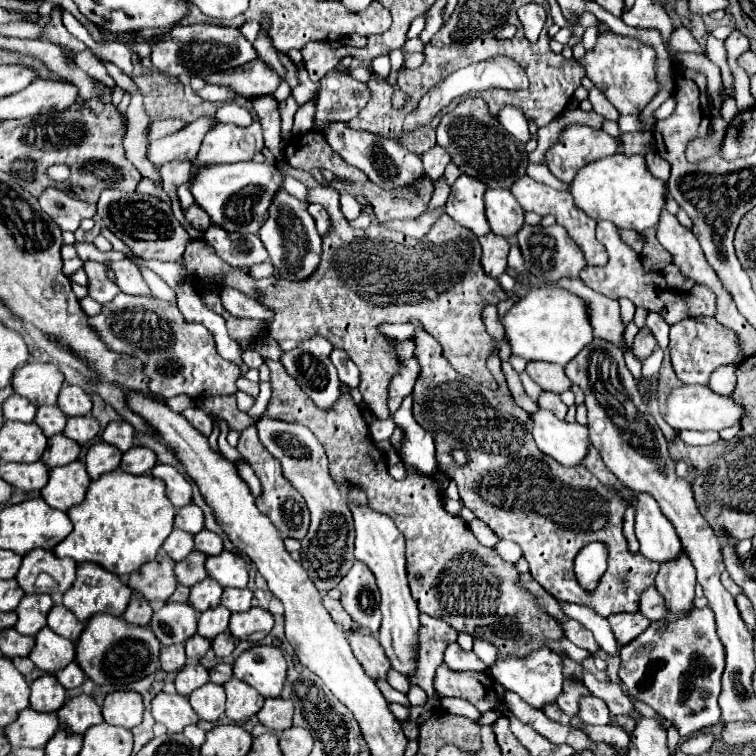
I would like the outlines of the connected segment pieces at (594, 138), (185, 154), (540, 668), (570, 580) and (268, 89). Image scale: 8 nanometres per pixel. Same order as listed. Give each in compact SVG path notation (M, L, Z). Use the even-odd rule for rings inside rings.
M570 124L546 150L546 166L558 180L570 184L584 164L616 154L618 144L620 140L602 130L584 124Z
M198 118L196 122L188 124L180 132L164 136L156 142L150 142L148 150L146 150L146 158L154 166L162 166L172 160L178 160L178 162L190 160L192 162L198 154L198 148L202 144L208 128L212 128L212 124L214 124L212 118Z
M548 648L534 650L528 656L514 656L514 654L502 656L500 654L496 658L496 662L490 666L490 670L492 670L494 678L500 678L508 690L518 692L518 696L524 702L532 704L534 708L542 708L548 702L556 702L556 696L560 696L560 692L562 692L562 682L564 682L562 656Z
M418 320L410 322L416 326L414 358L420 364L420 374L412 390L414 418L424 430L432 432L436 444L436 464L450 480L456 482L464 506L470 508L478 520L490 526L498 538L512 540L522 548L522 556L530 564L532 578L558 602L592 604L592 608L596 608L596 612L604 618L618 612L638 612L640 594L654 584L658 564L644 560L642 554L630 556L626 538L622 534L626 500L616 490L608 490L604 484L600 484L598 478L584 466L566 468L536 448L532 440L532 420L528 420L528 414L516 406L500 370L500 358L496 354L490 358L490 370L500 386L498 390L488 390L460 376L446 362L440 344L422 328L422 324ZM590 542L602 542L608 546L608 570L602 576L596 592L584 592L580 584L576 584L574 576L574 556Z
M254 60L252 64L244 64L240 68L232 68L226 72L216 72L204 78L206 84L216 84L232 90L236 96L244 96L246 100L254 100L266 94L272 94L280 78L272 68L266 64L260 64L260 60Z

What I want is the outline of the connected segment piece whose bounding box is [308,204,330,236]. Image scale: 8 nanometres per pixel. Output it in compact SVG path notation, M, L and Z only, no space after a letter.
M310 204L310 206L308 206L308 212L310 212L312 218L316 220L318 232L320 232L322 236L326 236L326 234L328 234L328 228L330 228L330 216L328 216L328 212L326 212L324 208L320 208L318 204Z

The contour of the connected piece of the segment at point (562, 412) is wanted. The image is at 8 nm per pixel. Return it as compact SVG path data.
M542 392L538 406L554 412L554 416L560 418L560 420L564 420L564 416L566 416L566 412L568 412L568 408L566 408L564 402L560 400L560 396L556 396L554 392Z

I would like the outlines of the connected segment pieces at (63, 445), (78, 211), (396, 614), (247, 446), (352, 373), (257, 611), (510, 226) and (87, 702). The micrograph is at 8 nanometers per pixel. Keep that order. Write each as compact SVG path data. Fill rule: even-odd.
M56 434L48 438L48 448L42 454L42 462L48 468L54 468L54 466L60 466L58 462L66 462L66 464L74 462L78 454L80 454L80 444L76 444L74 440L68 440L64 434Z
M48 186L38 200L40 200L42 210L62 230L70 230L70 232L76 232L78 230L80 220L94 218L94 214L96 214L96 204L76 200L76 198L68 196L66 192L54 188L54 186Z
M348 504L354 516L354 526L356 526L356 560L364 562L372 574L376 576L382 602L382 626L378 640L390 660L390 666L400 672L402 676L410 678L416 672L416 662L418 662L418 630L420 630L420 620L418 620L418 608L414 598L410 596L408 580L406 580L406 554L404 554L404 536L396 528L390 516L380 514L372 510L370 506L360 506L360 504Z
M250 426L250 428L246 428L246 430L240 434L238 450L240 450L240 454L244 454L244 458L246 458L248 464L254 468L256 476L258 476L260 482L262 482L262 496L256 498L256 504L258 504L260 512L262 512L264 516L268 516L268 518L272 520L272 524L274 524L286 538L302 540L302 538L306 536L308 524L310 524L308 506L306 506L302 494L284 478L280 462L278 462L278 460L262 446L262 442L258 440L256 426Z
M334 348L330 354L330 360L332 364L336 366L338 370L338 378L350 386L350 388L356 388L358 382L360 382L360 374L358 374L357 366L350 360L344 350Z
M250 608L246 612L232 614L230 618L230 632L238 640L248 640L252 644L260 642L270 634L274 626L274 618L264 608Z
M494 188L484 194L484 214L490 226L490 232L496 236L512 238L524 224L524 210L516 202L510 190Z
M86 694L70 698L58 710L58 718L60 718L60 728L76 734L84 734L90 726L100 724L104 720L102 708L96 704L92 696L86 696Z

